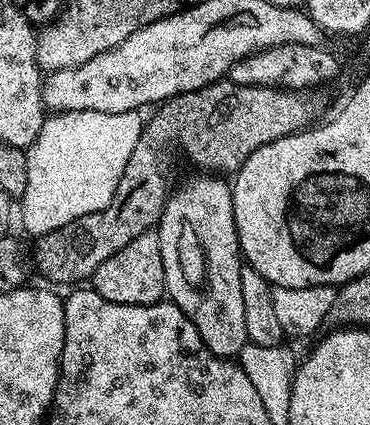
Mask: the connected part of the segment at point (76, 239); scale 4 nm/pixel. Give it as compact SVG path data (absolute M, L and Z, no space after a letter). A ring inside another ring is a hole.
M147 142L137 144L114 190L114 198L110 198L105 208L82 218L74 218L74 222L66 226L35 237L36 245L30 248L30 260L35 271L37 268L52 286L76 286L81 282L91 281L94 270L98 270L98 266L102 266L102 262L106 262L110 254L118 254L118 250L122 250L126 242L138 238L138 234L153 231L159 225L169 195L168 176L160 165L159 150Z

